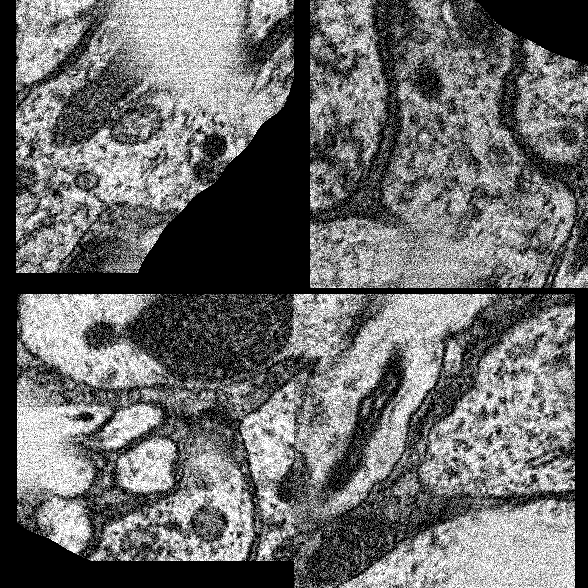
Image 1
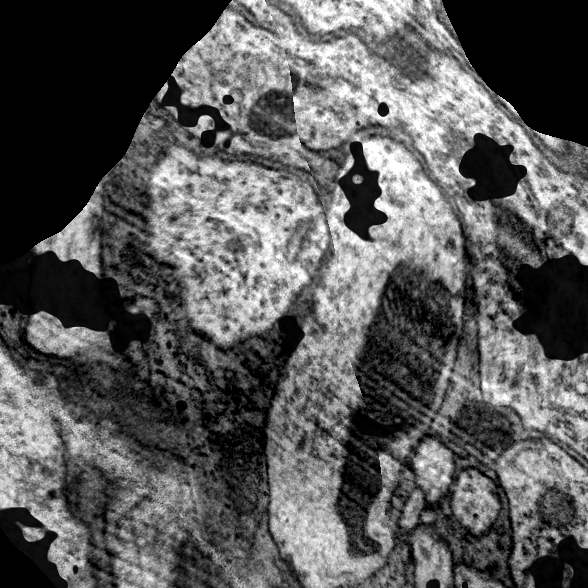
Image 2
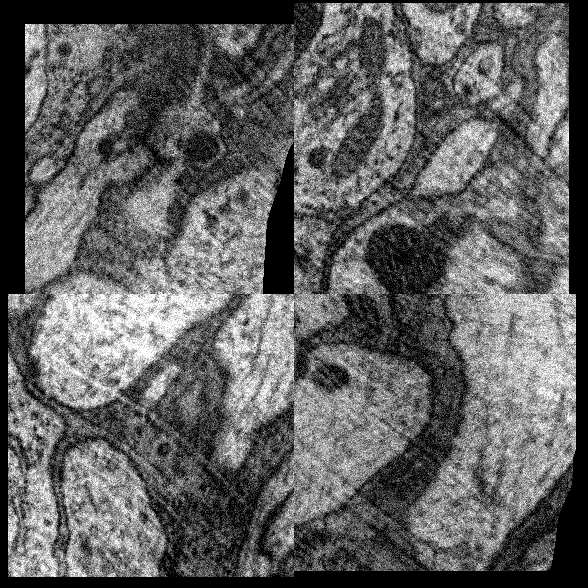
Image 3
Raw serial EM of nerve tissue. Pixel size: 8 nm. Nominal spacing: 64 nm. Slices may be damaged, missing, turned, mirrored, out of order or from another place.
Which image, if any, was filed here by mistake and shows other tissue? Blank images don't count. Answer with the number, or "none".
none

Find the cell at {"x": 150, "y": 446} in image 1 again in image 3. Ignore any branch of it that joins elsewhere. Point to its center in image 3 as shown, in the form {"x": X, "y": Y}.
{"x": 480, "y": 78}

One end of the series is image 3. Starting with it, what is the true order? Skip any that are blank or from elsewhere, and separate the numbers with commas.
3, 2, 1

